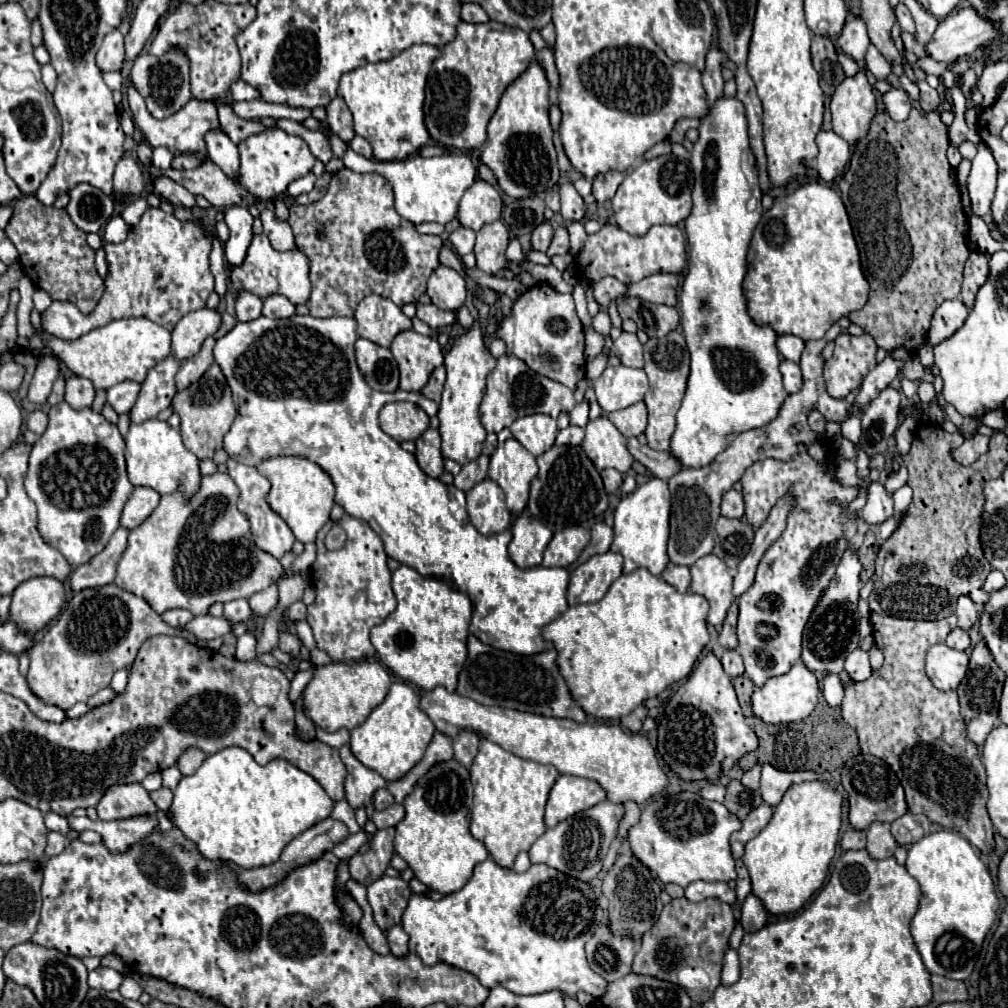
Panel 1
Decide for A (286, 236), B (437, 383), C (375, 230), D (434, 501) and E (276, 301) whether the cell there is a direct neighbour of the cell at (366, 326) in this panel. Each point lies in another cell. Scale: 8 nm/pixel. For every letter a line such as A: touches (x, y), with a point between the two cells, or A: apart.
A: apart
B: apart
C: touches (381, 296)
D: touches (356, 325)
E: apart

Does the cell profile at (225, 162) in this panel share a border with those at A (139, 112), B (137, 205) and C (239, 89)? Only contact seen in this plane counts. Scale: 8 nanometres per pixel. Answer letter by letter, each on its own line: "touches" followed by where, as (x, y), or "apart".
A: touches (205, 141)
B: apart
C: apart

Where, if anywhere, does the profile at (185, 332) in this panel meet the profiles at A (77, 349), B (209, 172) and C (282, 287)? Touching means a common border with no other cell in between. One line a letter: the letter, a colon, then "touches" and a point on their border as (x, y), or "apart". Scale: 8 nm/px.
A: touches (170, 343)
B: apart
C: apart

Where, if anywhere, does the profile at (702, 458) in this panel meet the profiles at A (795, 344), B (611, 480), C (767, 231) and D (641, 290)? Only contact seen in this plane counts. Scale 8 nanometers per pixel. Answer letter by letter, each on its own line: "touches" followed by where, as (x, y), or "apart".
A: touches (777, 347)
B: apart
C: touches (745, 277)
D: touches (678, 292)

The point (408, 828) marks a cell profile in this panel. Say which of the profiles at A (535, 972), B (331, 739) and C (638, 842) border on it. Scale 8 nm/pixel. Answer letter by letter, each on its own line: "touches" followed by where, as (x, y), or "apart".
A: touches (469, 879)
B: apart
C: apart

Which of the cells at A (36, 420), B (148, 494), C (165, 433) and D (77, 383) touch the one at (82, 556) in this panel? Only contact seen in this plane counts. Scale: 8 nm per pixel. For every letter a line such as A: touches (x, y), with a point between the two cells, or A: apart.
A: touches (46, 426)
B: touches (124, 504)
C: touches (126, 464)
D: touches (75, 408)

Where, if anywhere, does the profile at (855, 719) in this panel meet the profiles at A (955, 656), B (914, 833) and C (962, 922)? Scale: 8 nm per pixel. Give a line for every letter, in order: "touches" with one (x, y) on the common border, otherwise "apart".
A: touches (927, 673)
B: touches (923, 814)
C: touches (964, 837)

